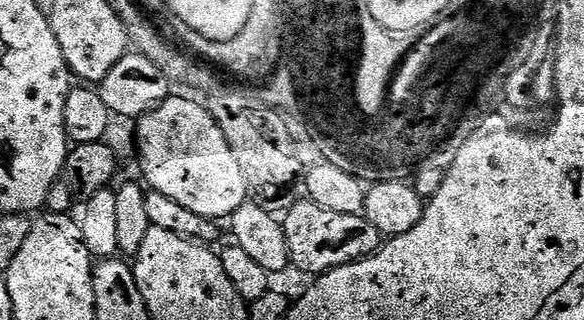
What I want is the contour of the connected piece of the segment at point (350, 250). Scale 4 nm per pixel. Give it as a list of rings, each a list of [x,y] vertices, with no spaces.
[[[301,200],[281,219],[284,236],[288,240],[290,266],[303,270],[309,276],[327,274],[344,264],[359,262],[377,252],[384,245],[384,236],[362,214],[347,216],[345,212],[332,212],[320,204]]]

